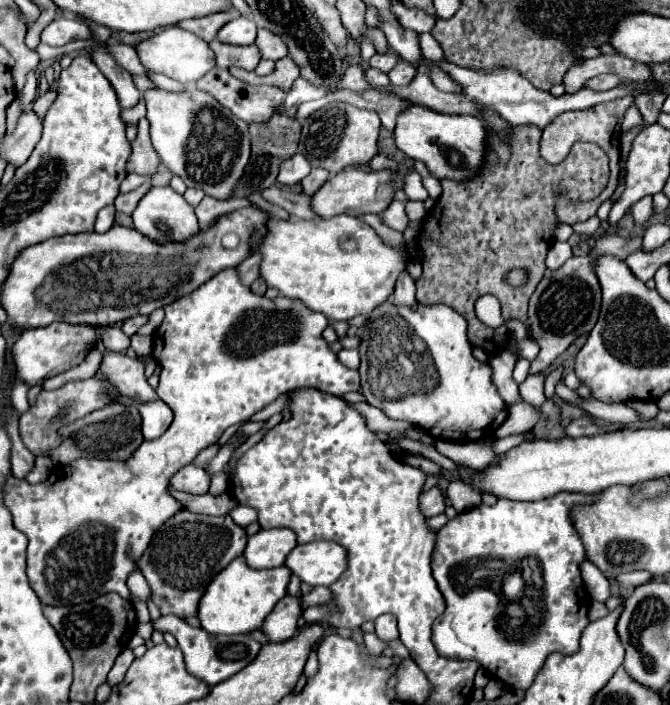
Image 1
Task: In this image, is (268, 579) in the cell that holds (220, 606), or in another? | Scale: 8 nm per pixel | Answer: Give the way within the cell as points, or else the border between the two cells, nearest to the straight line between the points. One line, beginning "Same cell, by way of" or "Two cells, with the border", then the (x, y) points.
Same cell, by way of (233, 591)

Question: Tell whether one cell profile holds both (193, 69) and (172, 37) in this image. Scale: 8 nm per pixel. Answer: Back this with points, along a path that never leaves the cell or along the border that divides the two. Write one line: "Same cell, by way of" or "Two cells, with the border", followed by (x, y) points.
Same cell, by way of (176, 57)

